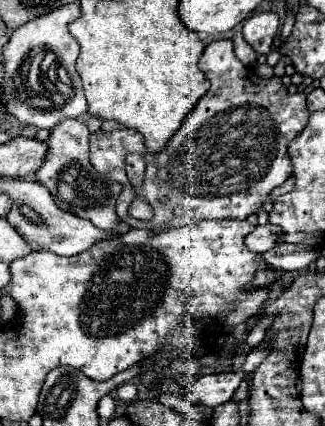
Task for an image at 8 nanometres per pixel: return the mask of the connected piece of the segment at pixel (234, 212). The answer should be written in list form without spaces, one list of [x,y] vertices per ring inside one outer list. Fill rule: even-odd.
[[[231,40],[211,42],[199,60],[199,68],[205,74],[205,78],[211,82],[211,88],[197,102],[197,106],[187,114],[183,126],[173,134],[173,138],[167,142],[167,146],[161,152],[157,154],[149,152],[145,148],[141,132],[137,134],[131,128],[121,128],[113,132],[99,130],[99,132],[93,132],[89,138],[91,164],[107,178],[123,184],[123,192],[117,198],[117,216],[131,228],[171,230],[171,228],[181,228],[201,220],[245,220],[247,216],[257,214],[265,198],[271,194],[271,190],[281,186],[291,176],[291,158],[287,154],[287,148],[289,148],[289,142],[293,142],[307,126],[309,110],[305,104],[305,94],[289,94],[287,86],[279,78],[271,78],[271,80],[257,78],[245,64],[241,64],[235,58]],[[129,152],[139,152],[145,156],[147,168],[145,168],[145,178],[141,188],[133,188],[125,174],[125,156]],[[133,198],[145,198],[153,206],[151,220],[141,222],[129,216],[127,208]]]

